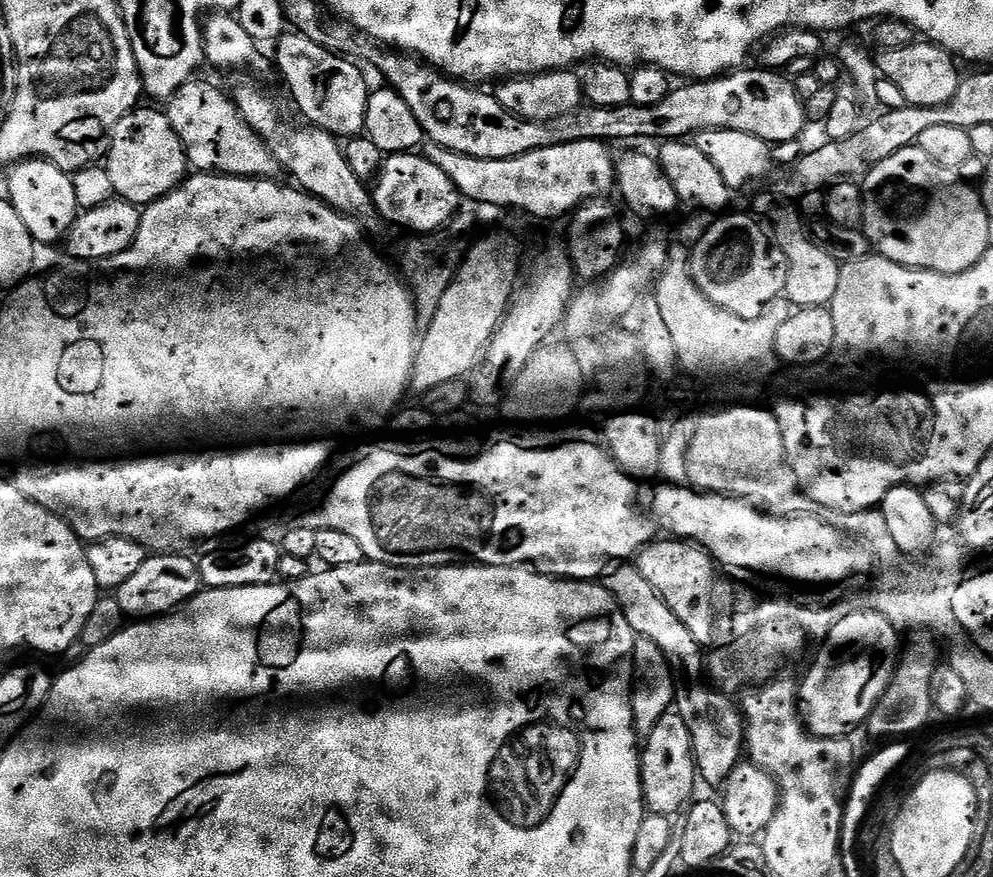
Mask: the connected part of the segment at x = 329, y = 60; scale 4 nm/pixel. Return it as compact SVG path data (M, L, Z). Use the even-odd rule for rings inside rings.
M295 30L285 31L277 40L280 41L276 44L276 68L280 71L281 78L288 83L288 92L292 95L293 102L300 107L301 114L304 115L301 117L315 127L325 128L337 138L361 135L364 132L370 91L370 85L364 81L364 76L360 73L361 65L338 52L326 50L318 42L300 35Z

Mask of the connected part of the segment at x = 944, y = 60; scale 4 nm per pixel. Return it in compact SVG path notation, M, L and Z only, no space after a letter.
M917 42L900 48L885 48L875 53L875 66L883 79L894 82L909 105L921 108L940 108L948 104L958 90L962 72L956 69L957 61L951 52L938 44Z

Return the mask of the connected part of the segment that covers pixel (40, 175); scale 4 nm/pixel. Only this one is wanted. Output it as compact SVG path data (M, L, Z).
M43 158L18 160L7 172L7 199L11 200L14 210L18 210L18 218L22 218L26 230L30 230L32 239L40 246L56 244L59 240L61 243L72 228L80 208L78 198L74 194L72 176L63 172L53 160Z

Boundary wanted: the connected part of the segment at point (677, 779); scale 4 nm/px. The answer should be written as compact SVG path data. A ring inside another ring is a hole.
M669 714L660 720L646 738L645 744L648 745L642 748L640 777L647 811L654 816L675 817L675 812L685 811L686 805L693 799L692 791L698 785L696 755L692 749L690 730L686 730L686 722L682 722L680 715Z

